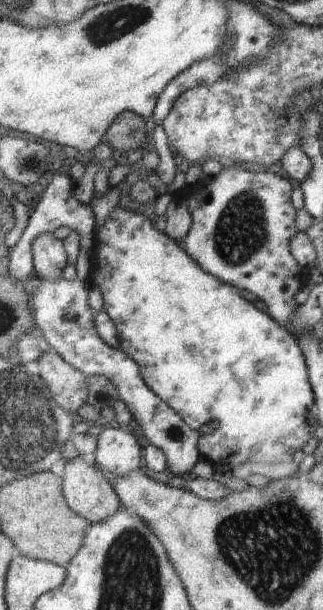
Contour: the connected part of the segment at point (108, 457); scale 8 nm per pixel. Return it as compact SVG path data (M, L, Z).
M121 425L107 426L98 436L94 461L105 472L124 476L141 465L143 450L137 439Z

